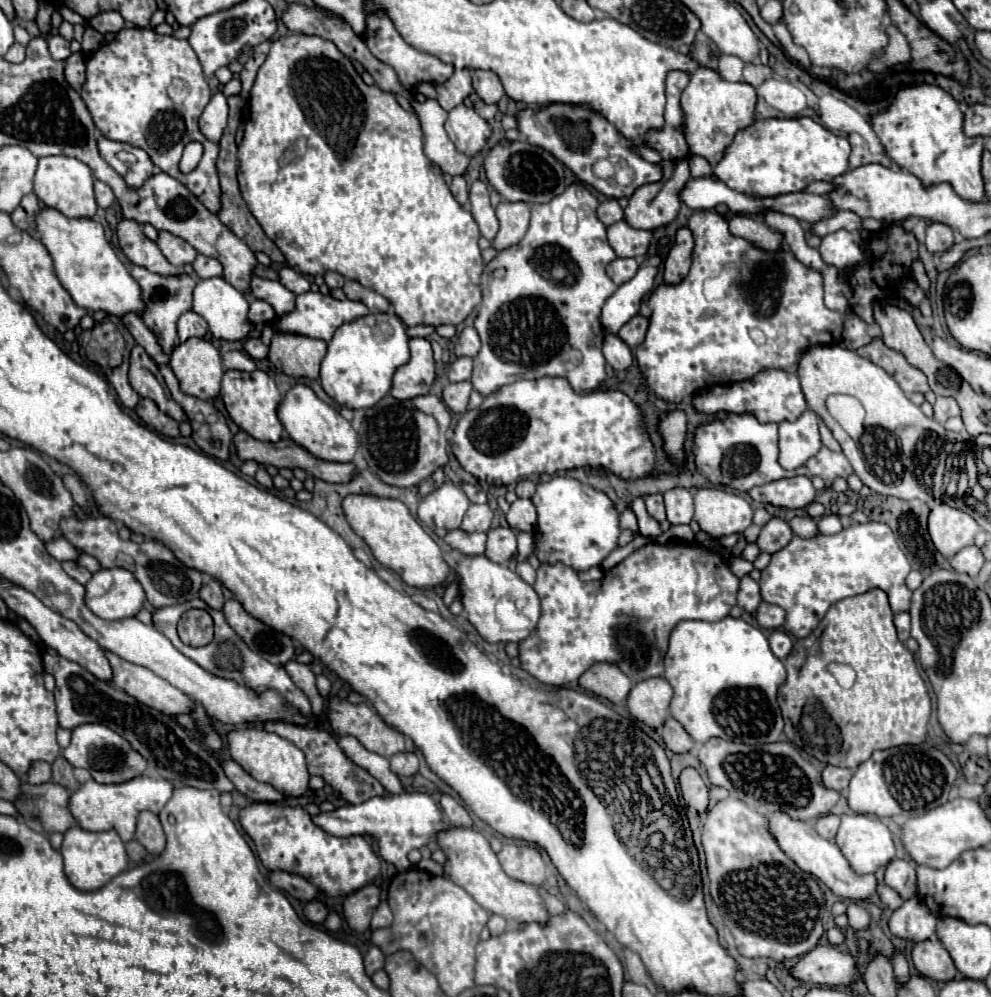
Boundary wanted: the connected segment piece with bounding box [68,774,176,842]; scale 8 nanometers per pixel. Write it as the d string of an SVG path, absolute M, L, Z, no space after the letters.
M146 774L120 784L100 784L96 780L88 780L86 784L80 784L76 792L70 794L68 810L84 830L90 830L90 832L116 830L120 838L128 842L134 838L136 818L140 810L152 810L154 814L158 814L166 806L166 802L172 798L174 788L176 788L174 782L168 782L164 778L150 778Z

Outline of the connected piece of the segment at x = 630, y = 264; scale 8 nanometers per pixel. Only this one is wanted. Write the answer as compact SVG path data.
M616 258L616 260L612 260L608 266L606 266L606 274L610 276L610 280L614 282L614 284L624 284L624 282L628 282L634 274L636 274L636 270L638 270L638 262L636 262L636 258Z

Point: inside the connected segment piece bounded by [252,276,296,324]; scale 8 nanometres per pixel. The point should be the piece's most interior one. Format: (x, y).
(283, 301)

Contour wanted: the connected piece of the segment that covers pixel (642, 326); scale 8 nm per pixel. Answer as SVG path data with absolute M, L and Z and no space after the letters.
M638 314L638 316L630 318L630 320L620 328L618 336L620 336L630 348L634 348L634 346L642 344L642 340L644 340L644 336L646 336L646 330L648 330L648 318L644 318L644 316Z

